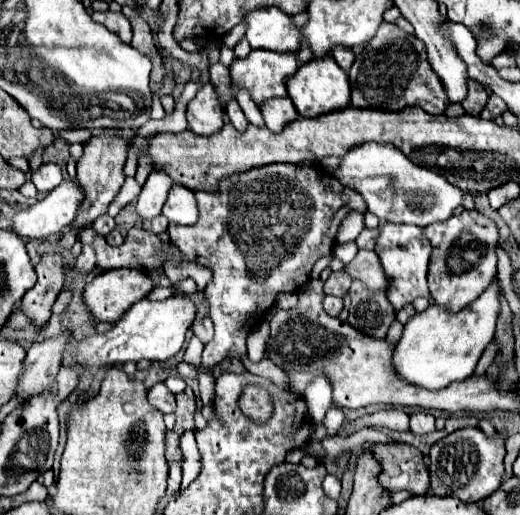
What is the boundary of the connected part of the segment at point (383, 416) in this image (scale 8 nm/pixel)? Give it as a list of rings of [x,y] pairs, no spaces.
[[[386,409],[372,415],[364,415],[358,421],[350,425],[350,433],[360,431],[362,427],[388,427],[394,431],[408,431],[410,429],[410,417],[402,409]]]

